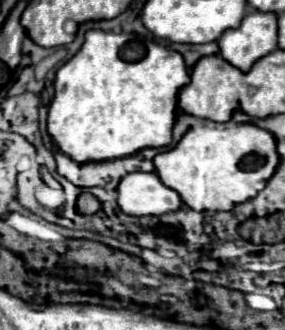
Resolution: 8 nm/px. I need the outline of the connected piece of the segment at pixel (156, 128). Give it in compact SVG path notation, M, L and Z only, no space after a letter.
M87 30L79 52L57 70L55 96L49 106L49 134L59 150L75 162L115 160L135 154L143 148L163 148L171 144L171 128L177 116L177 94L189 82L189 70L179 52L155 42L137 38L137 34L115 34L105 30Z

